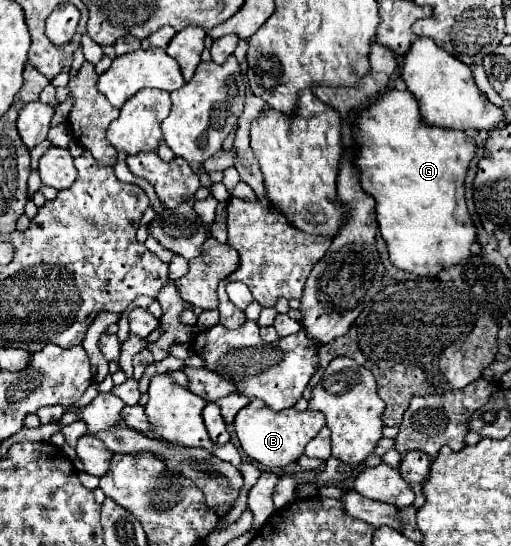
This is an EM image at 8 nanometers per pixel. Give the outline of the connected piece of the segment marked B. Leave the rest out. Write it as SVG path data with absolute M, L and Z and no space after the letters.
M252 399L252 403L240 409L240 413L234 419L234 431L246 457L270 469L280 469L280 467L288 467L290 463L296 463L306 443L312 441L324 425L326 419L324 413L320 411L310 411L310 409L298 411L294 407L284 411L274 411L268 409L268 405L264 405L264 401L260 399Z

